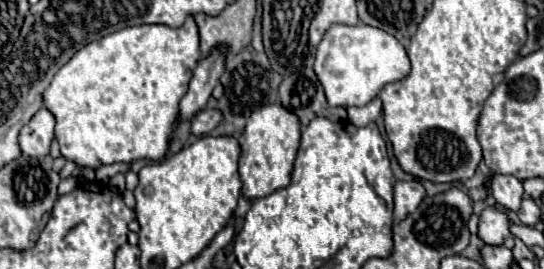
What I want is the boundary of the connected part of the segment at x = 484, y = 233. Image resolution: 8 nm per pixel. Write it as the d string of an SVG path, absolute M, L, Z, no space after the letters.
M486 207L480 213L480 223L478 223L478 237L486 245L502 245L506 237L510 237L510 221L508 217L498 211L496 207Z

